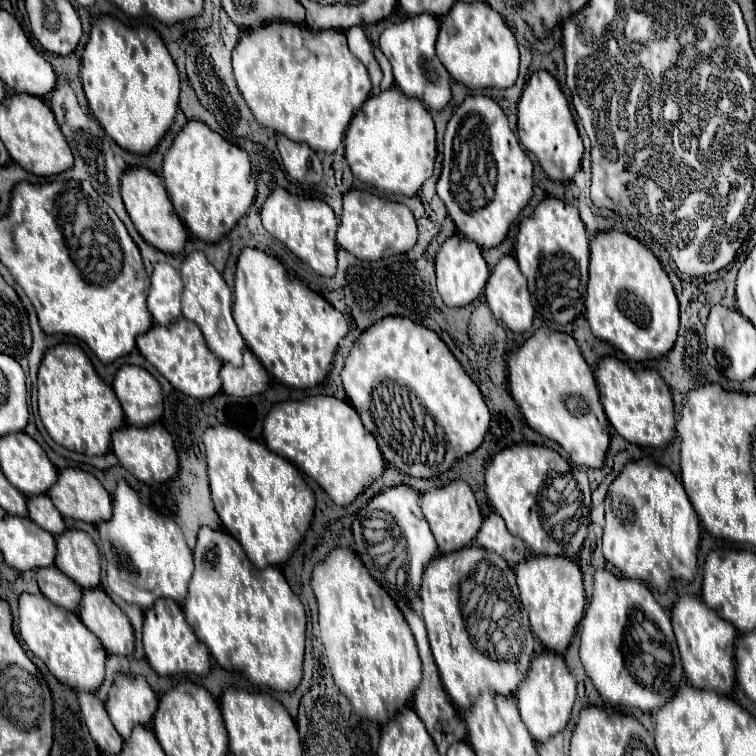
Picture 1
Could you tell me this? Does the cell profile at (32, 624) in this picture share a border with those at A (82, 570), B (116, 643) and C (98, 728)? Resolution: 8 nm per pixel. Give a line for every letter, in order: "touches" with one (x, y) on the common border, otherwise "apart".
A: apart
B: touches (92, 632)
C: touches (85, 690)

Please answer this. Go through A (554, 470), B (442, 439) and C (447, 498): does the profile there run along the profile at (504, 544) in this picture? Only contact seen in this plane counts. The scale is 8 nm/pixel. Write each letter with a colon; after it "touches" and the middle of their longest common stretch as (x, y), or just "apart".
A: touches (511, 531)
B: apart
C: touches (478, 530)

